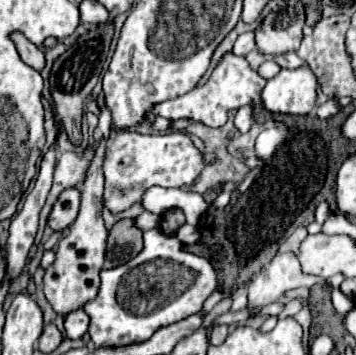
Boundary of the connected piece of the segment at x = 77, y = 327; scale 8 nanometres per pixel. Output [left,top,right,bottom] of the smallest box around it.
[64,309,88,339]

